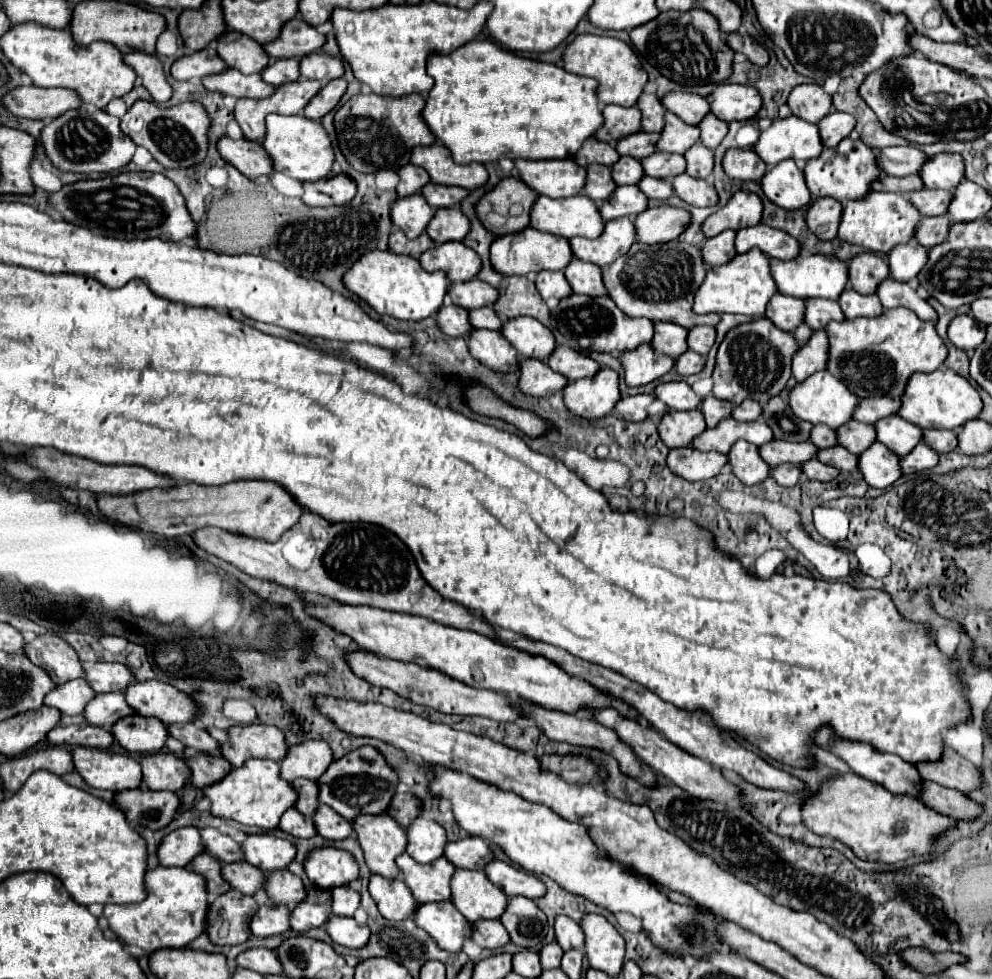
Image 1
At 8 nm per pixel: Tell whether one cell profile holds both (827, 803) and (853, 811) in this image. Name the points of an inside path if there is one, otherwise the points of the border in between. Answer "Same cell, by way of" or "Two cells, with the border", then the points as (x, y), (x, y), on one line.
Same cell, by way of (843, 801)

